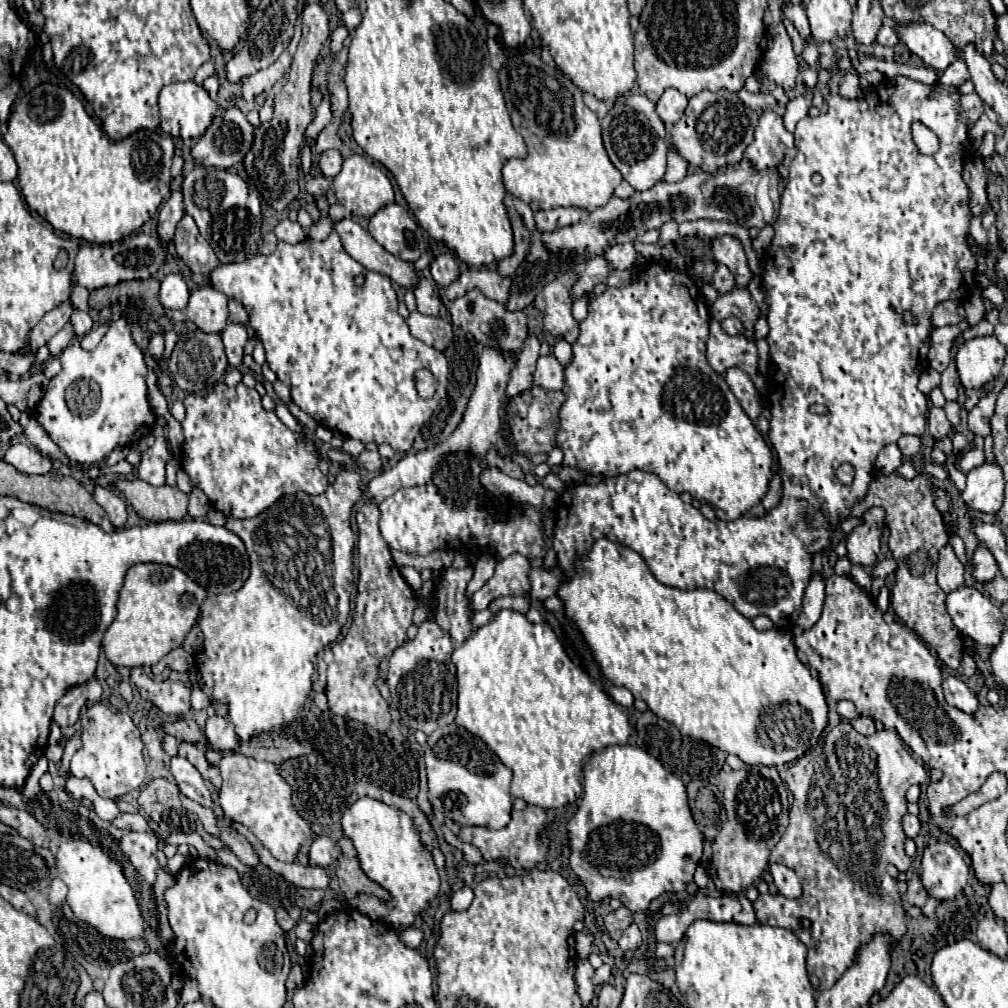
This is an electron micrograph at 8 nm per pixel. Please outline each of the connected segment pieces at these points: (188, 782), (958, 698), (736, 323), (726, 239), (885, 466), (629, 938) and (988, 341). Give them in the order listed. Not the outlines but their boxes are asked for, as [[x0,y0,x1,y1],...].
[[171,757,213,807],[941,675,979,713],[721,317,743,335],[711,235,753,287],[875,443,903,475],[619,923,641,951],[955,335,1007,391]]

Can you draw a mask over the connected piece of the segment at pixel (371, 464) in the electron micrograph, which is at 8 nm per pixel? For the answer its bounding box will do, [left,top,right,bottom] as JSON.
[357,451,381,471]

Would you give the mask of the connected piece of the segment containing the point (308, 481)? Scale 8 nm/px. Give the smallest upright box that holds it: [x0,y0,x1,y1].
[181,381,327,519]

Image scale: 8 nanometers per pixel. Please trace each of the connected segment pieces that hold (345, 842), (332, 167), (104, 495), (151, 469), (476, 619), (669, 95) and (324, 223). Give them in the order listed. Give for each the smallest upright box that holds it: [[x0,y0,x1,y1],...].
[[337,839,391,901],[319,149,343,179],[89,484,127,527],[137,419,171,485],[472,609,493,632],[657,89,687,127],[309,217,331,241]]

